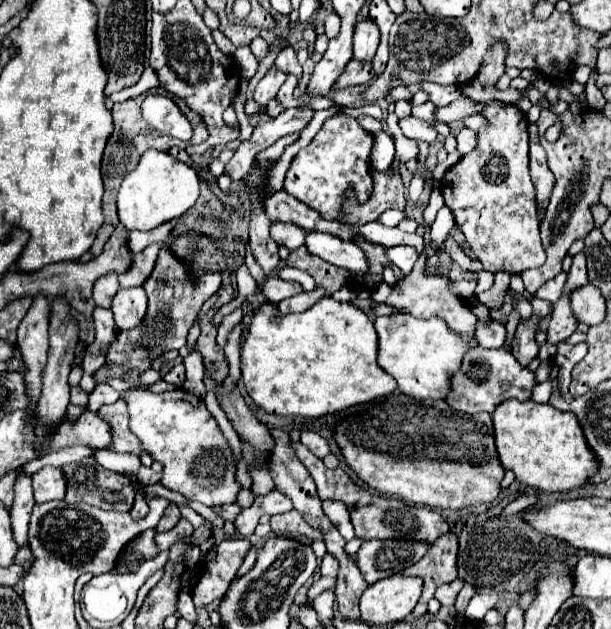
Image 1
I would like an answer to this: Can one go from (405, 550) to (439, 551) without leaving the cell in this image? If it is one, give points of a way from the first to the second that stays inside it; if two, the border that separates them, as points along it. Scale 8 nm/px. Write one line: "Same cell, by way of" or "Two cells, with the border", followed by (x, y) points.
Two cells, with the border (402, 573), (405, 569), (407, 569), (407, 567), (414, 565), (415, 563), (417, 563), (417, 561), (420, 561), (427, 554), (428, 546)

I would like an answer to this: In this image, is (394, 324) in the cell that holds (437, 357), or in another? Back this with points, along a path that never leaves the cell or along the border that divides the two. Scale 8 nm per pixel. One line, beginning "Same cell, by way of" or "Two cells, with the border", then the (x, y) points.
Same cell, by way of (414, 339)

